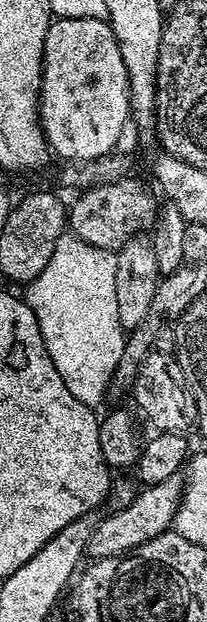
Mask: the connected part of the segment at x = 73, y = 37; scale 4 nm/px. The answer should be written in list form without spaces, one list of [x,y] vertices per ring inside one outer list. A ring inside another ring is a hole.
[[[94,18],[53,19],[46,30],[44,73],[40,83],[40,125],[44,127],[49,149],[55,155],[57,152],[64,162],[107,156],[115,149],[118,138],[125,135],[129,120],[126,62],[122,62],[122,50],[118,50],[111,23]]]

